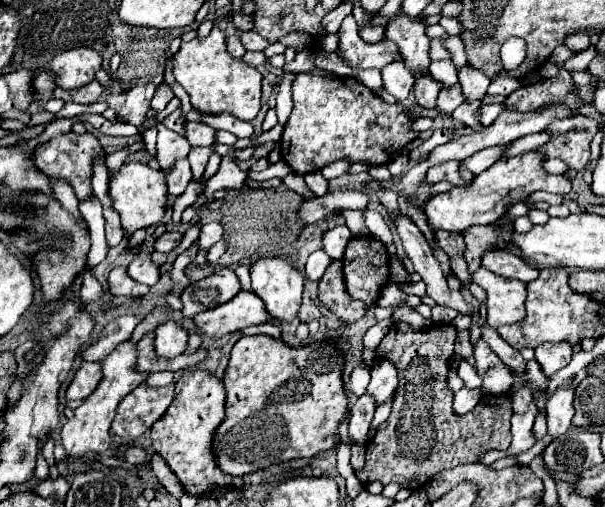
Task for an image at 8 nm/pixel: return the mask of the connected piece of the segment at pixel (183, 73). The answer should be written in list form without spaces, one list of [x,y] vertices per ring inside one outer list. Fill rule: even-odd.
[[[214,26],[206,38],[182,42],[180,50],[174,54],[172,72],[176,82],[188,92],[192,106],[200,112],[230,112],[236,118],[250,122],[260,110],[262,74],[244,60],[236,60],[226,52],[226,40],[218,26]]]

